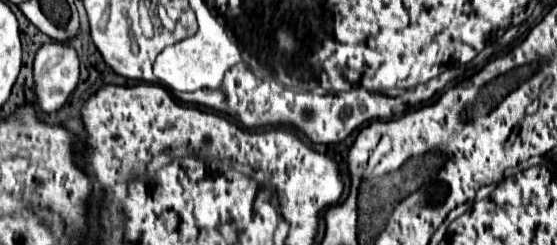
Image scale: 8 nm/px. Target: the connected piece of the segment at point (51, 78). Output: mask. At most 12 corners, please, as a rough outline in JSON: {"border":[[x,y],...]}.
{"border":[[69,43],[35,55],[41,113],[57,111],[77,87],[79,59]]}

